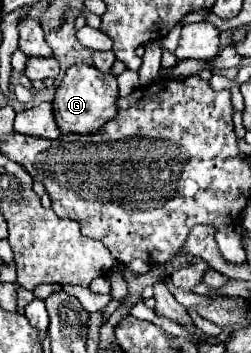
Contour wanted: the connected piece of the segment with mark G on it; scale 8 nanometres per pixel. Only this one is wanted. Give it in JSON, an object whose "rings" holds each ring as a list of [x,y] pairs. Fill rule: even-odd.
{"rings":[[[74,64],[66,70],[60,86],[56,88],[54,96],[54,114],[60,130],[64,134],[84,134],[92,130],[100,130],[108,118],[116,116],[116,100],[118,100],[118,86],[116,76],[100,72],[96,66],[90,64]]]}

